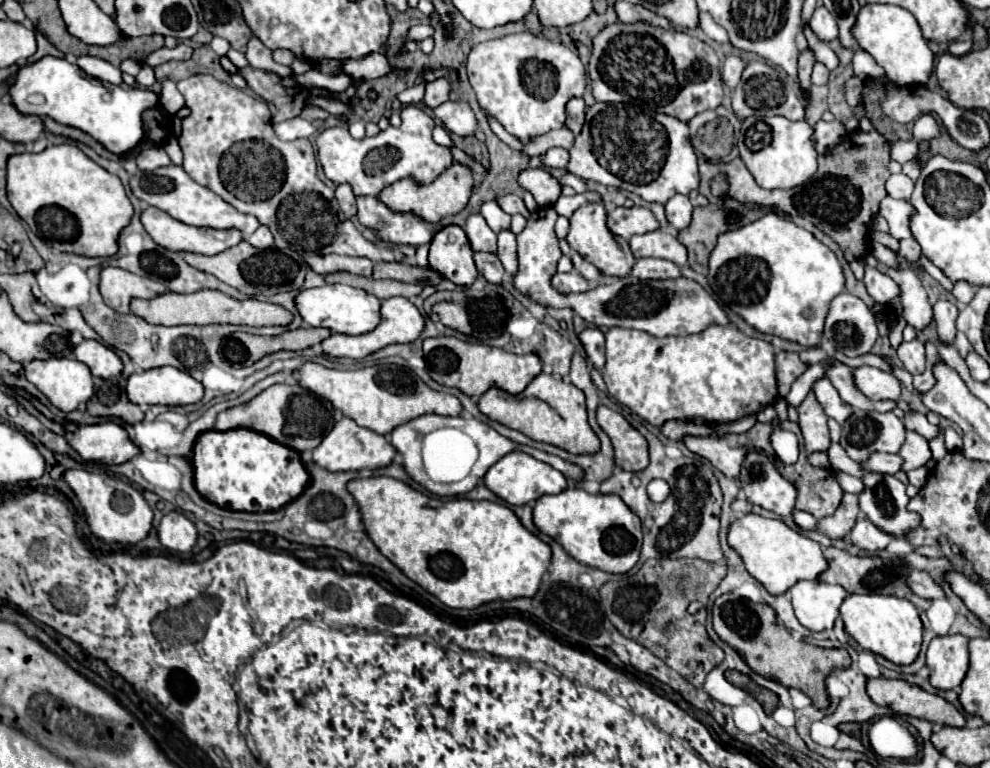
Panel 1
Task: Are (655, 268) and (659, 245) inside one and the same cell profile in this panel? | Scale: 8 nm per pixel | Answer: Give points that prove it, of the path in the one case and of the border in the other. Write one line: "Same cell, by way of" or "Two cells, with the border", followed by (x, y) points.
Two cells, with the border (636, 260), (642, 258), (666, 259), (667, 261), (671, 261), (671, 263), (678, 265), (681, 269)

